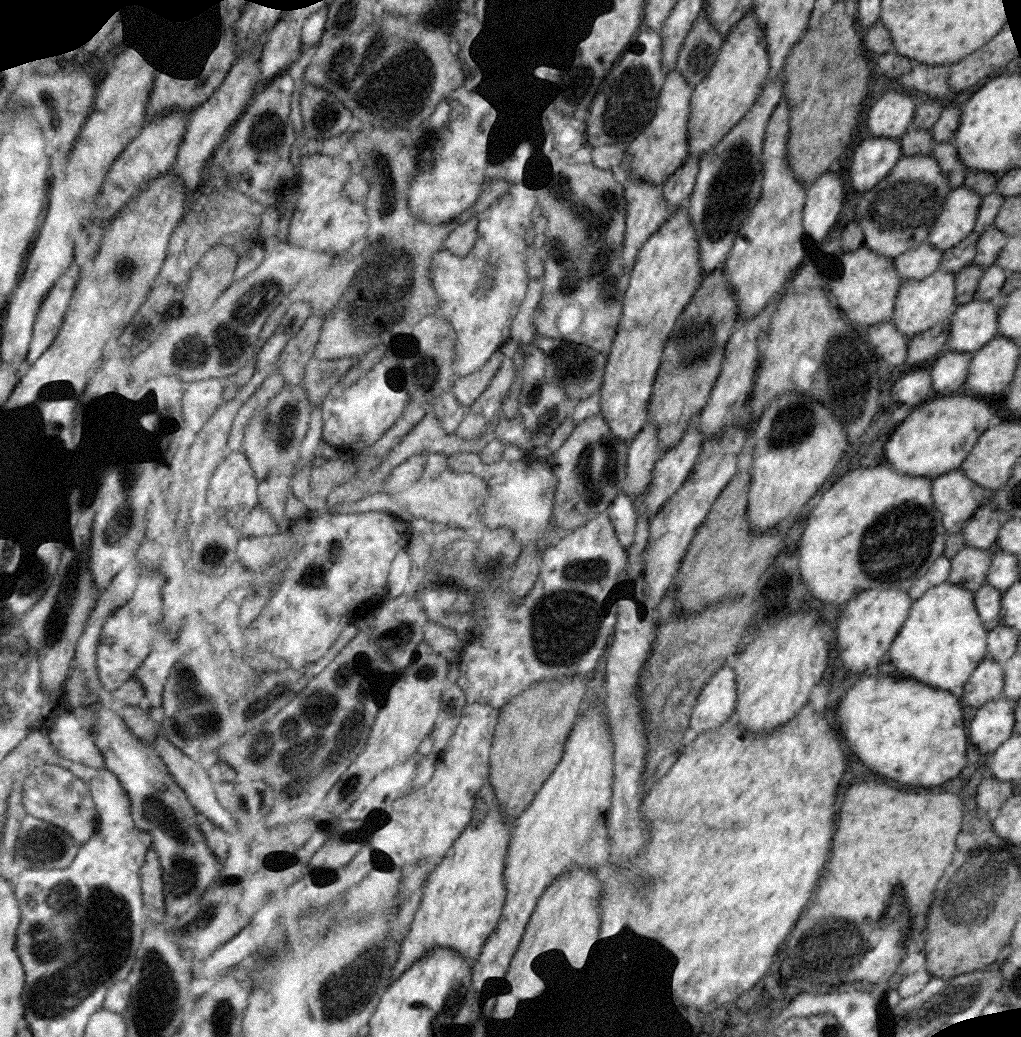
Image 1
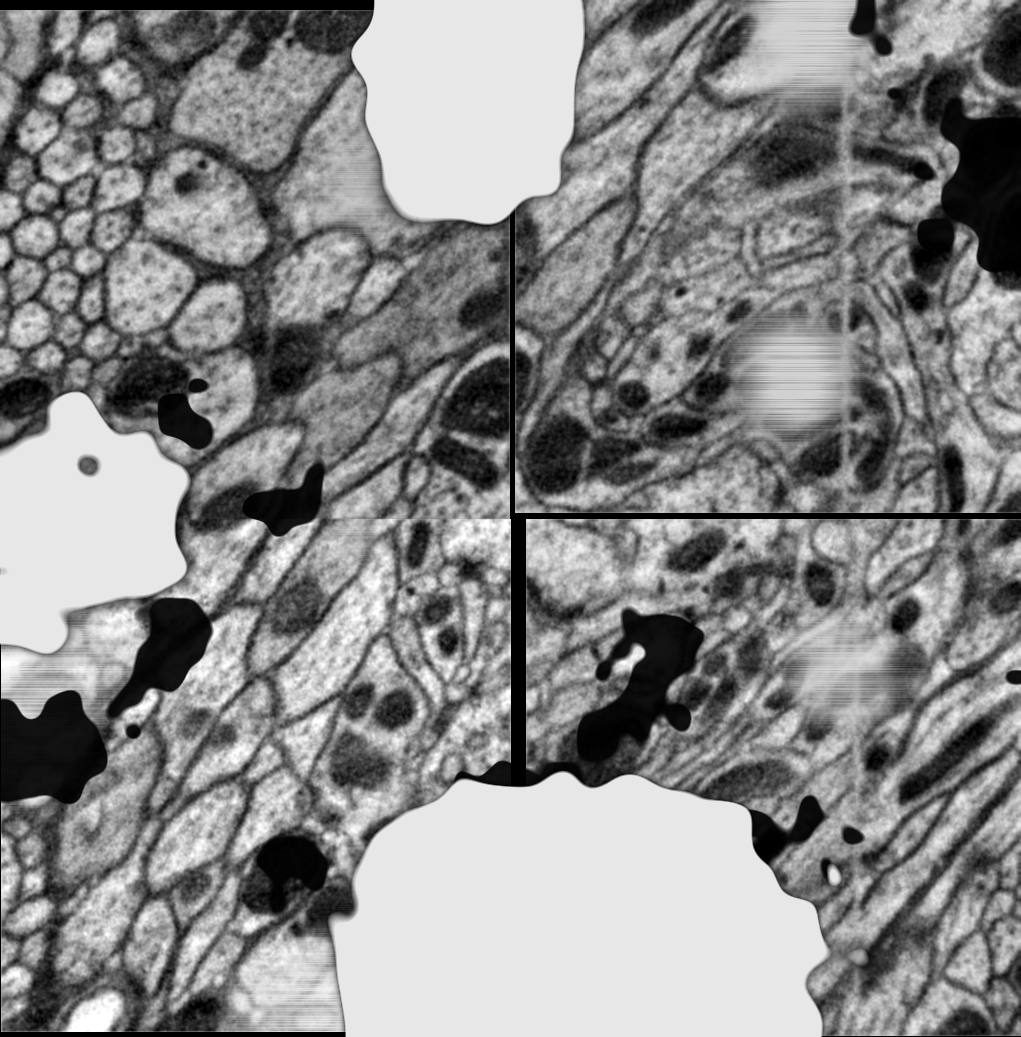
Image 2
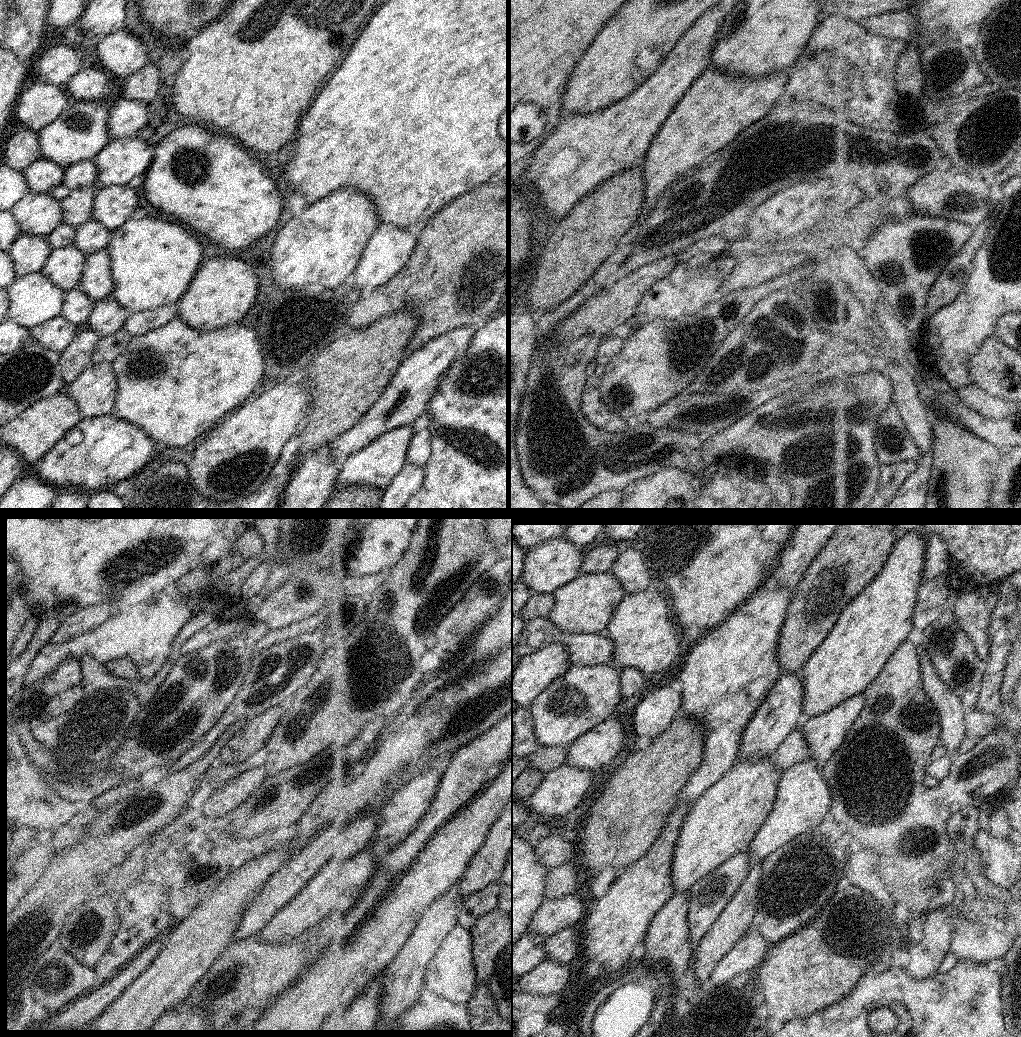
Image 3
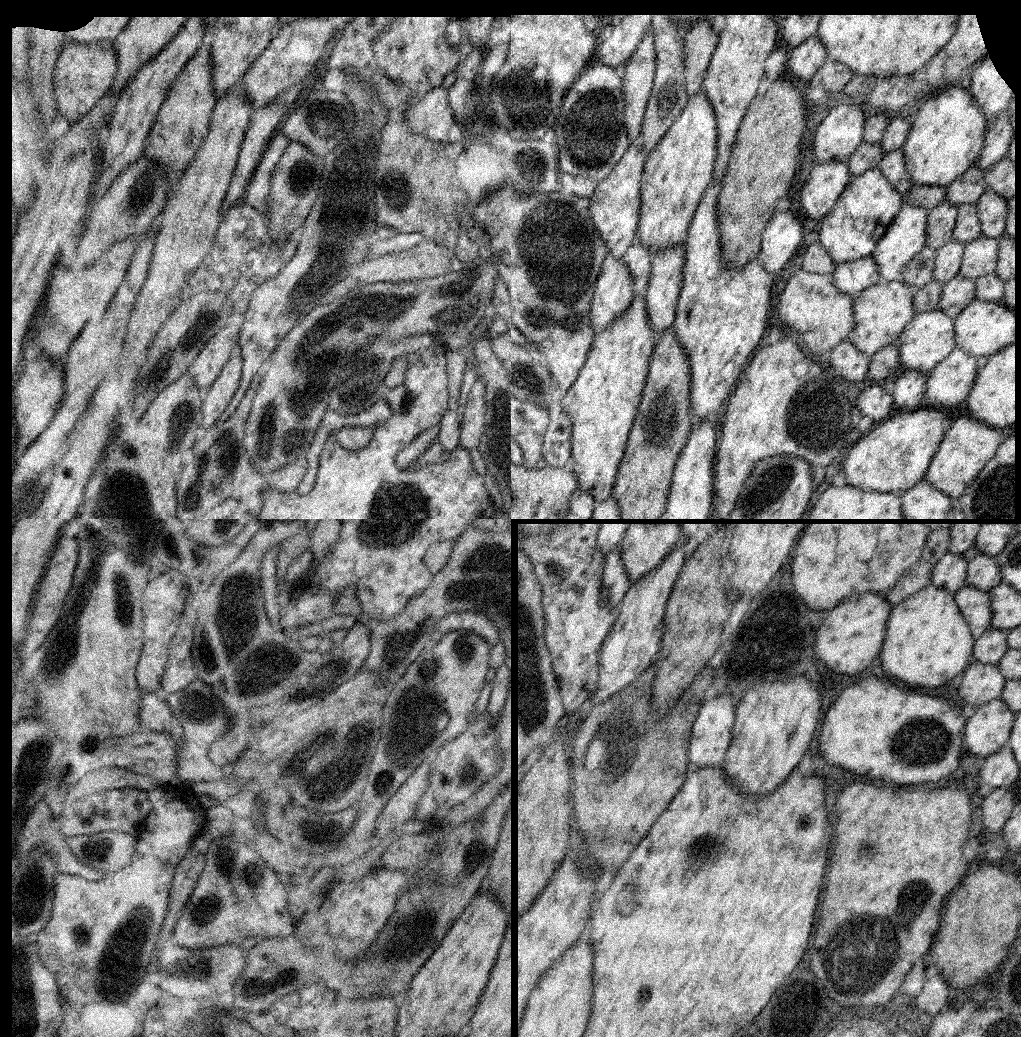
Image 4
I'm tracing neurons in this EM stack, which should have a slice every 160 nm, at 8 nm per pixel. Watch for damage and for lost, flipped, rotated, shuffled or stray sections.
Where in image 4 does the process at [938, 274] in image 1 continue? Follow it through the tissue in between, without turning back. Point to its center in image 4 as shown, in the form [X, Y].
[880, 310]

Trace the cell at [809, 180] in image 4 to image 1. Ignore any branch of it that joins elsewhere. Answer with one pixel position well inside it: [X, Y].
[873, 158]

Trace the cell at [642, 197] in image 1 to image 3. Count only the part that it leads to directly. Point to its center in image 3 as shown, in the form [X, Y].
[825, 734]

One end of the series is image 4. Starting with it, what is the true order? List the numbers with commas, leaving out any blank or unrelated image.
4, 3, 2, 1

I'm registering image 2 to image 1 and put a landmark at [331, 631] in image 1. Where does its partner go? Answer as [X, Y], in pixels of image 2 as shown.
[719, 458]

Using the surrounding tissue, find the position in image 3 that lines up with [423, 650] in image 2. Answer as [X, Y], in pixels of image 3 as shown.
[934, 662]

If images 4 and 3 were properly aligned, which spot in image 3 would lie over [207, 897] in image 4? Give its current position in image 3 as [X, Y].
[935, 257]

